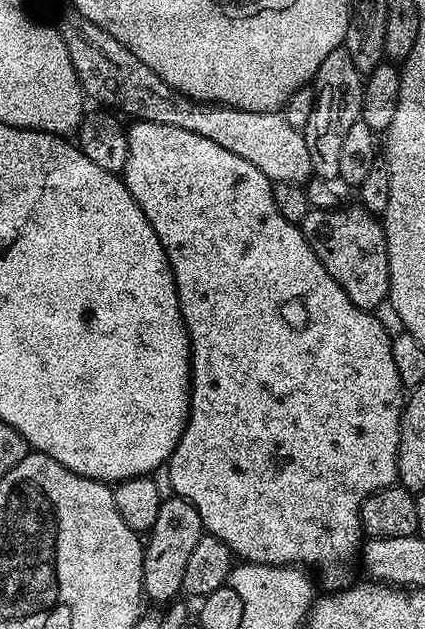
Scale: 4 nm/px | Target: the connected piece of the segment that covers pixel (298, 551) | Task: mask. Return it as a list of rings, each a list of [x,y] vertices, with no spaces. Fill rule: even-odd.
[[[133,120],[131,124],[127,126],[128,154],[126,155],[122,180],[124,186],[130,191],[130,195],[138,203],[142,215],[146,215],[150,227],[154,227],[162,247],[166,251],[172,274],[176,280],[176,290],[180,300],[180,310],[184,316],[184,325],[188,328],[188,342],[192,345],[192,402],[188,408],[188,422],[182,431],[182,439],[178,439],[178,447],[174,447],[174,451],[166,463],[166,470],[168,469],[166,484],[175,496],[186,499],[192,504],[194,511],[198,511],[198,515],[204,524],[205,534],[209,537],[222,539],[222,543],[226,543],[226,547],[230,547],[232,554],[241,562],[253,561],[259,565],[295,565],[297,567],[340,565],[343,561],[350,560],[355,553],[357,556],[361,552],[360,508],[364,500],[371,493],[376,493],[387,485],[395,485],[398,481],[396,472],[398,471],[400,414],[406,404],[406,390],[404,384],[398,379],[398,367],[394,367],[392,337],[390,333],[384,330],[383,323],[376,318],[377,314],[355,305],[350,299],[350,295],[346,295],[346,291],[342,291],[342,287],[338,287],[338,283],[330,275],[330,271],[326,271],[326,267],[322,267],[318,255],[314,255],[310,243],[306,243],[304,232],[300,230],[299,225],[290,223],[290,219],[284,218],[282,211],[278,211],[277,205],[274,204],[273,182],[269,181],[266,175],[262,175],[262,171],[258,171],[258,167],[254,167],[254,163],[246,163],[246,159],[234,155],[231,151],[226,151],[226,147],[218,147],[218,143],[213,143],[211,139],[202,139],[202,135],[194,135],[194,131],[182,131],[182,127],[166,127],[166,123],[150,123],[149,121],[138,120]]]

